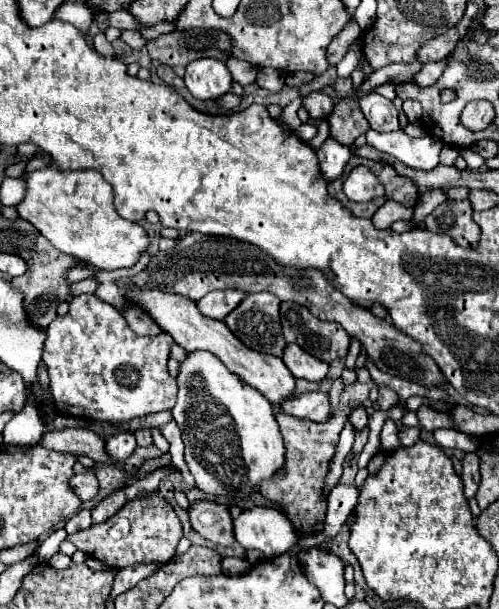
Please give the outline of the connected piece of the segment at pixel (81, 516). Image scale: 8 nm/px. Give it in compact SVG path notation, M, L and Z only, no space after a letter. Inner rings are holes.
M79 510L73 518L67 520L65 530L67 530L67 534L73 534L73 532L79 532L79 530L89 528L91 524L93 524L91 522L91 510Z

